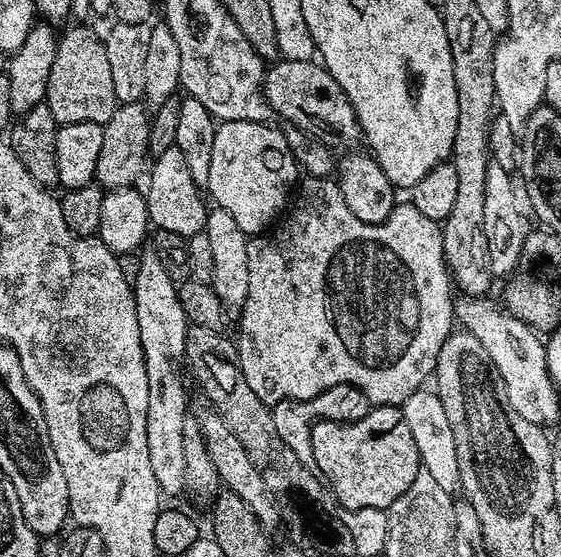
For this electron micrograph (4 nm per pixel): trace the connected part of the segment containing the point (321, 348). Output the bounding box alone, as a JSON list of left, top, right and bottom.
[236,177,456,407]

